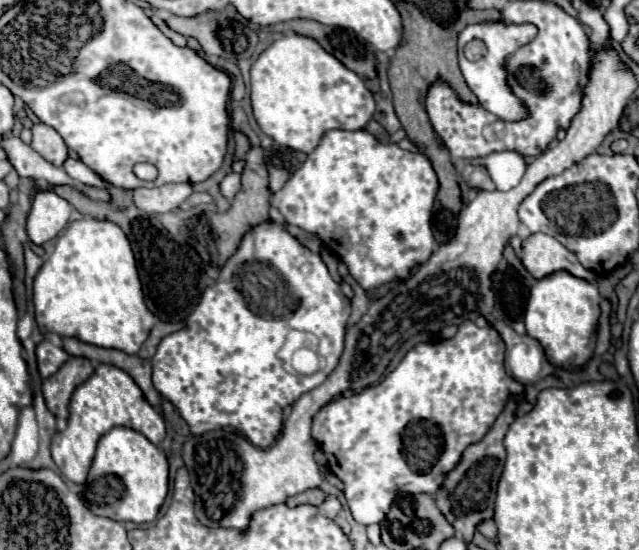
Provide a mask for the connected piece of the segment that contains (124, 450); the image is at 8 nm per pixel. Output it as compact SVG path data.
M114 427L100 437L82 497L84 505L112 521L150 523L156 519L168 493L168 461L142 433L128 427Z

